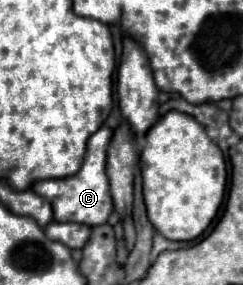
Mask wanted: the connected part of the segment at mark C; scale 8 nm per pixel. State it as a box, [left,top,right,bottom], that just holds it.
[33,126,113,226]

